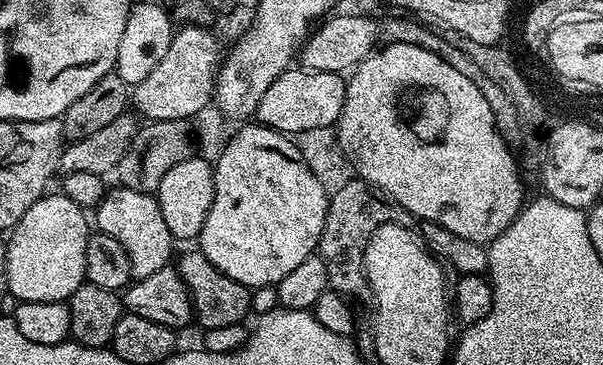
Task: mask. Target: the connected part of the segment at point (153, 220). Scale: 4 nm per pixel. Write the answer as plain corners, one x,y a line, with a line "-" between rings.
118,185
116,189
110,189
104,200
95,207
96,229
102,234
115,236
115,240
123,244
123,252
127,252
127,260
131,260
134,279
146,278
159,272
159,268
170,265
175,240
171,232
167,232
167,223
163,220
163,212
159,212
154,195
135,192
123,185

